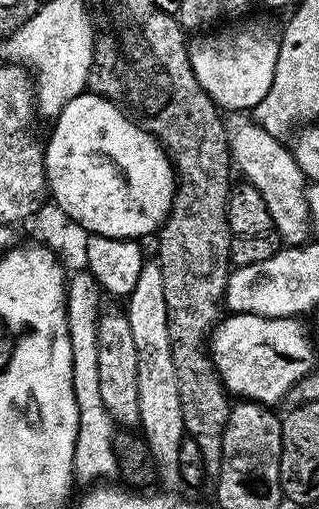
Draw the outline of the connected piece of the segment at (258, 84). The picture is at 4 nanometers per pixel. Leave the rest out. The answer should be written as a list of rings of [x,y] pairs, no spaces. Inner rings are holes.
[[[250,21],[239,29],[206,31],[189,42],[190,66],[204,91],[219,110],[253,111],[272,86],[277,55],[280,54],[280,33],[262,21]]]

